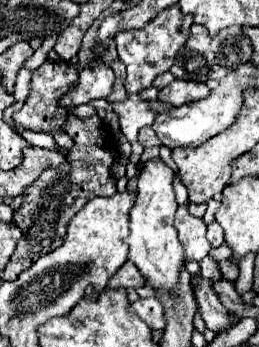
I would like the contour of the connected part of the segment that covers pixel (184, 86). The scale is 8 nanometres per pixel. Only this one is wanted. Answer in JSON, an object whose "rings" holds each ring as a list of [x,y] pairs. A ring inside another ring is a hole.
{"rings":[[[174,79],[170,85],[160,89],[158,99],[172,105],[172,107],[178,107],[178,105],[184,105],[188,101],[196,101],[200,97],[206,97],[208,93],[210,93],[210,89],[206,87],[206,83]]]}

